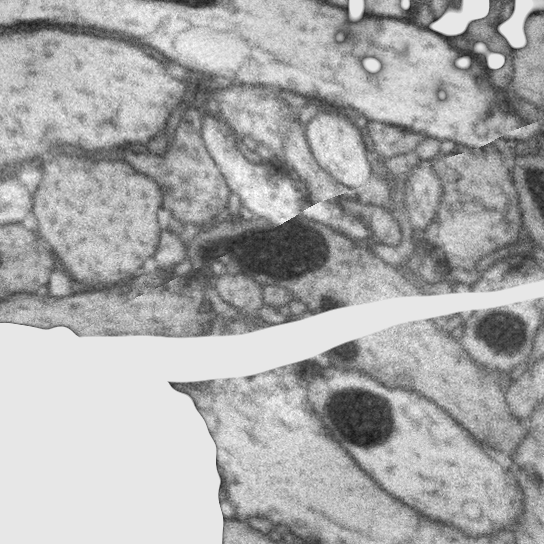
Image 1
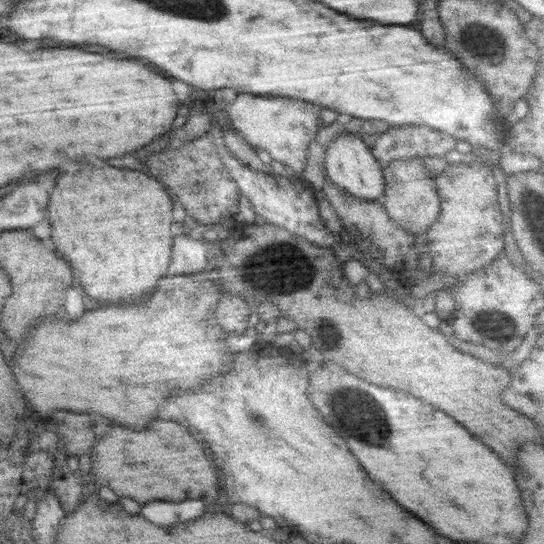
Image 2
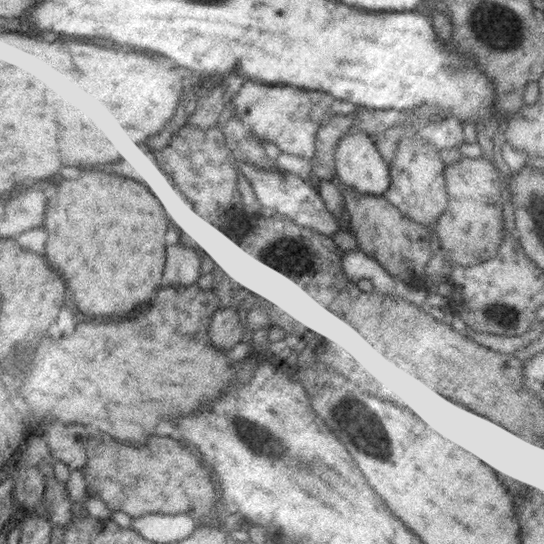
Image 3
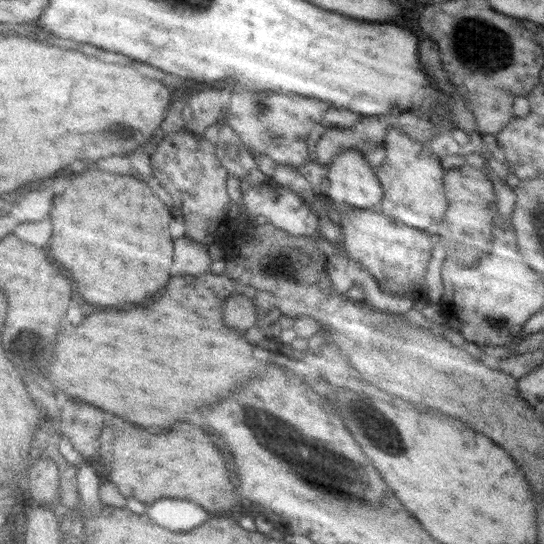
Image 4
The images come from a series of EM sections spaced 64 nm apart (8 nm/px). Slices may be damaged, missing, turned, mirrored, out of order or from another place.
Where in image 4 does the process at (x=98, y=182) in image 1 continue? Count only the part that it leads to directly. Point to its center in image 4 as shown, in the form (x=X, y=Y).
(x=110, y=233)

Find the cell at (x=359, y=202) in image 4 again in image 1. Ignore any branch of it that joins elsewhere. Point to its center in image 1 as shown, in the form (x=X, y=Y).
(x=337, y=146)

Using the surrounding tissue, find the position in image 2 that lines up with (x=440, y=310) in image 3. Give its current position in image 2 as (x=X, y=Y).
(x=434, y=318)

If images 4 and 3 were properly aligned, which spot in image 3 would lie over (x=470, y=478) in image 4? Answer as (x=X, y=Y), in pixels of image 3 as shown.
(x=460, y=492)

